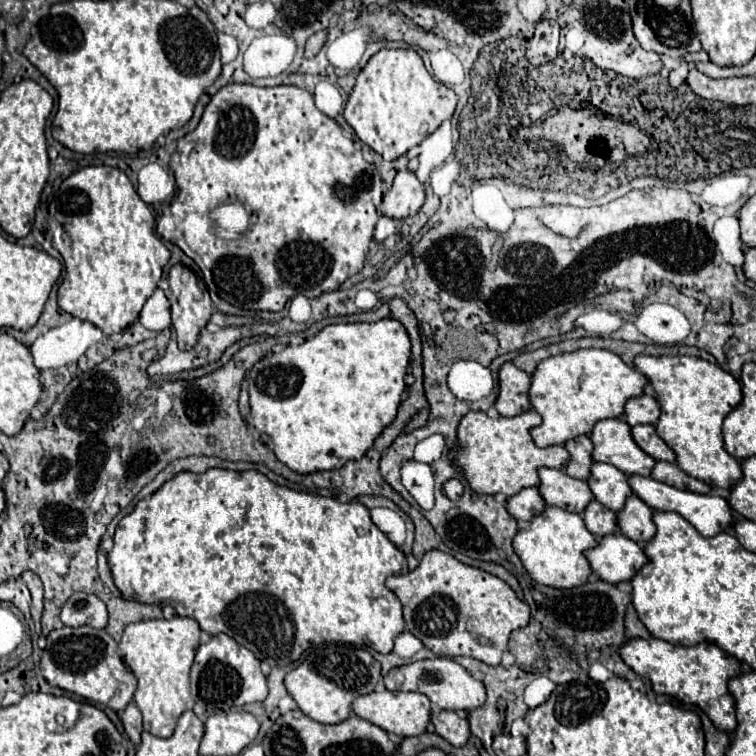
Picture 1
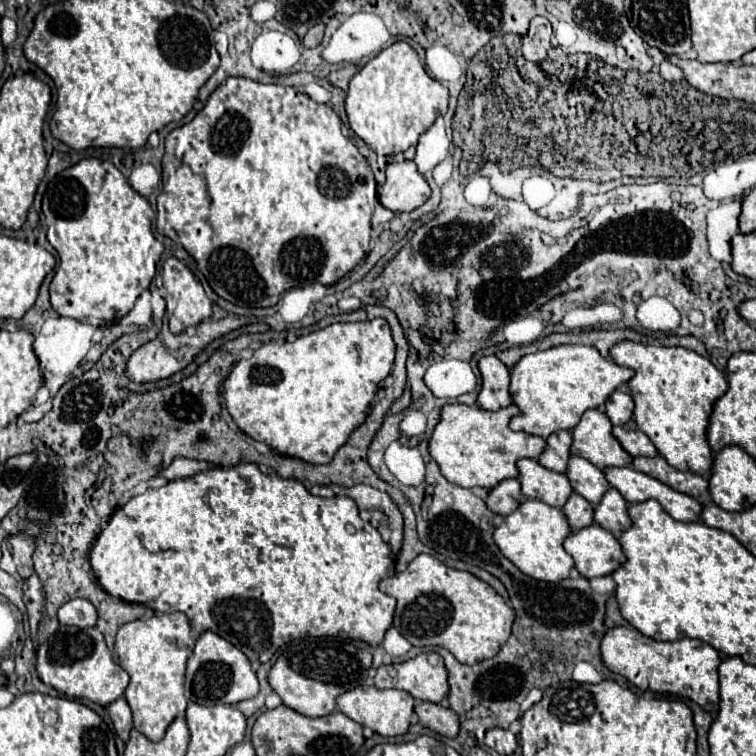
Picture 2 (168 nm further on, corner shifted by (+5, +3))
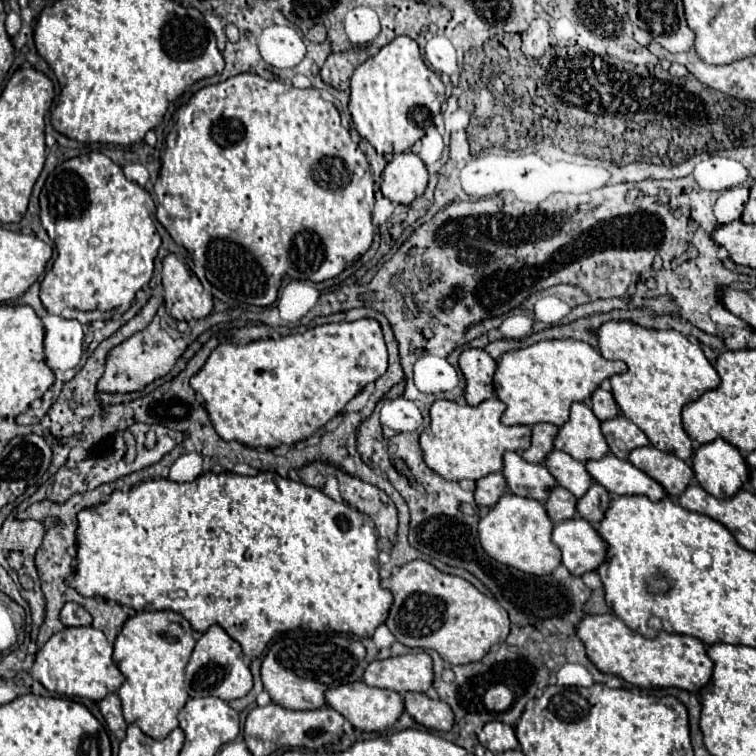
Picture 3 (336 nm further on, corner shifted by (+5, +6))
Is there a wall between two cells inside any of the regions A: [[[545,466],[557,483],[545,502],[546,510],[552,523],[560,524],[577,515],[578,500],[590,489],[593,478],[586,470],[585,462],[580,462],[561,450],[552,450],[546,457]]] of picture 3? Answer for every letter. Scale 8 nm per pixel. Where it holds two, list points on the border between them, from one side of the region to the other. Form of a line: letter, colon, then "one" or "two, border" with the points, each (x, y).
A: two, border (557, 486), (565, 487), (578, 498)

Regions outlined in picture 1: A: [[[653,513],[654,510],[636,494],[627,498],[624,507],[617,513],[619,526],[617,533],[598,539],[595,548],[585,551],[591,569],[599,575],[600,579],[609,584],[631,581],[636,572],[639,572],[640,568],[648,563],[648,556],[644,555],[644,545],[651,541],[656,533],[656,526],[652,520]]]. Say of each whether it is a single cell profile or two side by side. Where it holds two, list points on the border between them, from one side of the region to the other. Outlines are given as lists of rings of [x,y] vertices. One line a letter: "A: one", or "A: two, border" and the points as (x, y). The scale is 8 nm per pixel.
A: two, border (618, 531), (634, 539), (643, 547)

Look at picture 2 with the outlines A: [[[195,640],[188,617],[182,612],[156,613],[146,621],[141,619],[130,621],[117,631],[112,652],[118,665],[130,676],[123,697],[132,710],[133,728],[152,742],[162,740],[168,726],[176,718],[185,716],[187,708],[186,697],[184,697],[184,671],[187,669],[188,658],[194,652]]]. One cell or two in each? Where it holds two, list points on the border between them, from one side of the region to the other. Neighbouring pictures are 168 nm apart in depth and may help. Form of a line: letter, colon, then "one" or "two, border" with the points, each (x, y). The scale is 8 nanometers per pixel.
A: one

